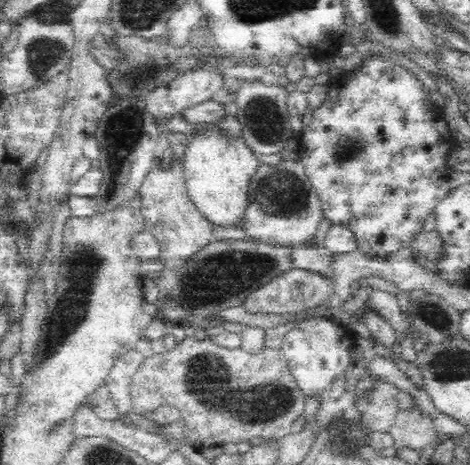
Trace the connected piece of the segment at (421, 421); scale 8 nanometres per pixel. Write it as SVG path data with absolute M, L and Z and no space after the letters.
M406 406L397 412L394 425L389 429L393 438L393 448L408 446L423 449L434 439L434 424L429 416L418 408Z

